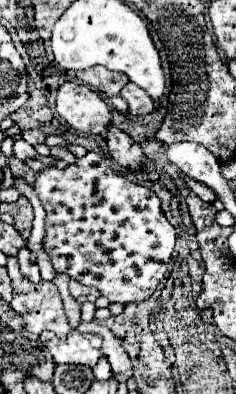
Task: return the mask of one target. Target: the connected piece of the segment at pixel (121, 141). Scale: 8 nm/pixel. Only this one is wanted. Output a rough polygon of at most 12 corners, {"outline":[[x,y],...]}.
{"outline":[[118,127],[108,129],[108,151],[130,171],[144,165],[142,147]]}

